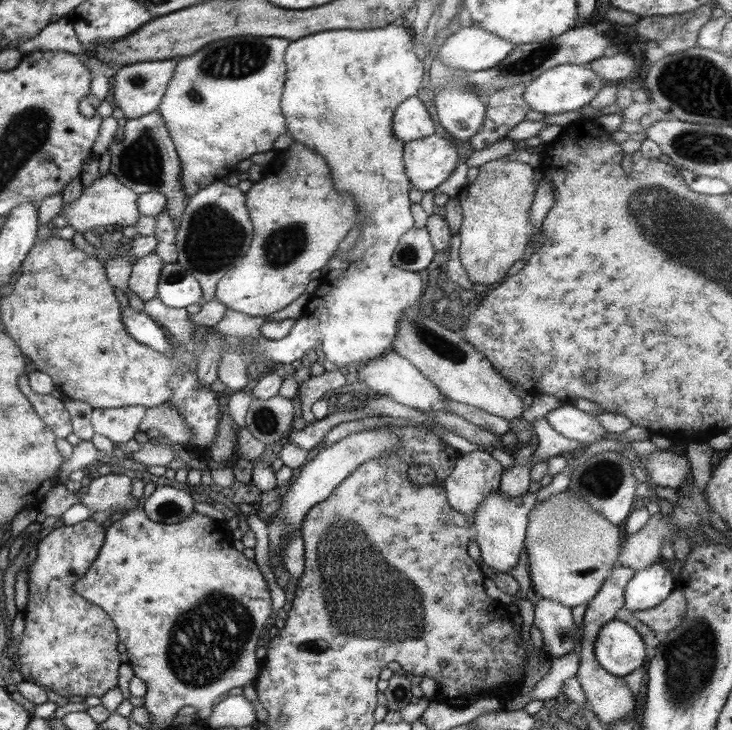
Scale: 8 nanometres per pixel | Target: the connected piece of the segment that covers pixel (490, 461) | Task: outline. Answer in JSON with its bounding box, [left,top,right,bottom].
[444,451,504,518]

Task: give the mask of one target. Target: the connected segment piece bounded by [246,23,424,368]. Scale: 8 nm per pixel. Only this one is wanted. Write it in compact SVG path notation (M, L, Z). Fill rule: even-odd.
M393 23L389 24L386 28L372 28L366 30L334 30L327 29L324 32L312 33L308 36L300 37L298 40L290 41L290 44L285 50L285 63L287 64L287 79L285 82L285 89L281 98L281 111L285 116L287 122L287 132L294 139L294 142L300 144L306 144L308 148L316 150L320 156L323 156L328 163L331 170L332 180L336 190L348 192L354 194L353 199L356 200L356 206L358 206L357 220L362 221L363 228L362 234L356 246L352 247L349 251L340 253L340 255L334 255L328 261L328 272L322 277L320 286L313 292L310 302L308 302L307 312L302 315L302 318L298 318L294 323L292 330L288 336L282 338L282 340L270 340L264 339L259 343L260 350L257 346L248 346L246 351L254 351L254 353L262 353L266 357L266 361L270 360L277 364L292 364L296 360L302 359L309 350L315 350L318 345L321 345L324 354L327 357L327 364L334 364L334 366L358 366L364 364L366 360L372 360L376 356L382 356L386 352L390 352L392 349L392 341L397 331L398 321L403 315L403 310L406 307L414 305L415 307L421 308L420 298L422 295L422 279L416 272L406 271L402 268L396 267L392 264L391 258L397 244L399 243L400 237L408 232L411 228L414 228L416 222L415 217L412 216L410 211L410 199L408 193L412 188L410 179L406 176L406 171L403 163L403 149L405 144L402 140L398 140L393 133L392 128L392 116L394 116L394 110L400 102L404 102L406 98L416 96L420 84L422 84L422 78L424 78L424 65L423 61L416 57L414 53L414 38L408 33L405 27L396 26Z

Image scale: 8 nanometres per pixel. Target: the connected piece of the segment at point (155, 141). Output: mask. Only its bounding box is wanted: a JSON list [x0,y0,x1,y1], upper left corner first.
[109,111,188,226]

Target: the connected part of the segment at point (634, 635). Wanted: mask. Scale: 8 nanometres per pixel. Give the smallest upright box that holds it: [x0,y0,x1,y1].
[595,619,648,678]

